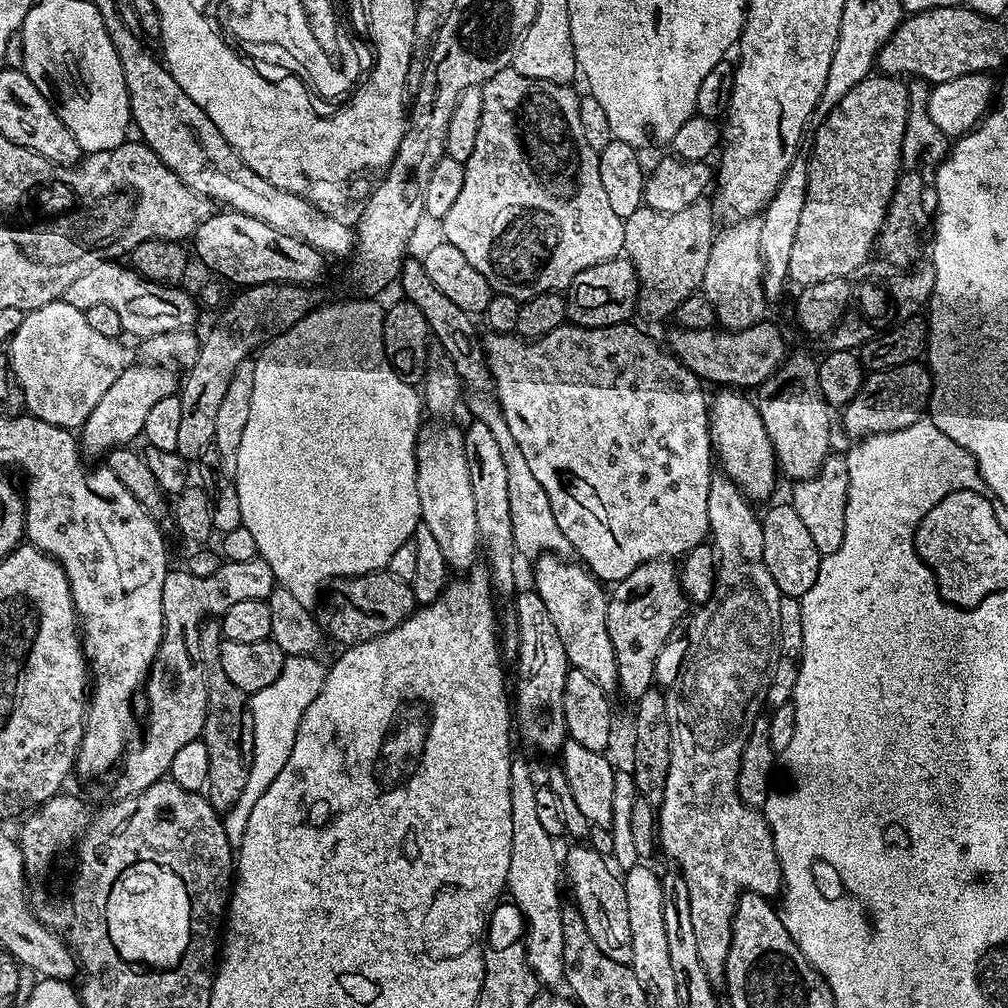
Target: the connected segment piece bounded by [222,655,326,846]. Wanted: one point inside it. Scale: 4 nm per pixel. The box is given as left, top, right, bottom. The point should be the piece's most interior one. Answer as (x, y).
(277, 710)

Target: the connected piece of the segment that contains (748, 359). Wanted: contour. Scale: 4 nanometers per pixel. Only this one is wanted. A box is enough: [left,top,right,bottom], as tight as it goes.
[666,318,790,390]

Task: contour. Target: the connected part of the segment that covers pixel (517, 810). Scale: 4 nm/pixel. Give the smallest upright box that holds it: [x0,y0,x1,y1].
[506,758,564,985]

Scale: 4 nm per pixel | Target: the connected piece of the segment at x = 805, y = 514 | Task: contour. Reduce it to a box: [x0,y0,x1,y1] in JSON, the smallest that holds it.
[790,454,850,558]

